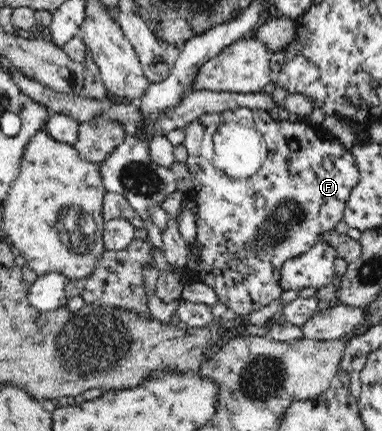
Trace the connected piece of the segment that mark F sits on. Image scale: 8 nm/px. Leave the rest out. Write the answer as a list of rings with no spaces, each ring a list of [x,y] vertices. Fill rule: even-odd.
[[[244,107],[226,110],[225,112],[208,113],[196,118],[194,122],[187,126],[183,145],[188,152],[189,174],[194,184],[192,191],[187,192],[187,196],[200,204],[199,215],[195,218],[197,239],[199,240],[199,246],[201,246],[201,256],[197,258],[197,256],[192,256],[189,253],[189,262],[191,264],[184,272],[176,270],[176,273],[180,274],[182,284],[192,282],[195,279],[203,280],[206,284],[209,284],[219,295],[220,302],[226,304],[237,315],[250,314],[252,311],[270,304],[272,300],[276,300],[280,296],[282,290],[278,288],[277,280],[284,262],[308,252],[319,242],[322,234],[327,230],[334,229],[336,224],[344,218],[344,210],[349,194],[359,179],[356,159],[352,155],[351,147],[346,147],[334,135],[329,134],[318,126],[312,125],[310,122],[304,122],[296,118],[274,122],[270,118],[268,111]]]

